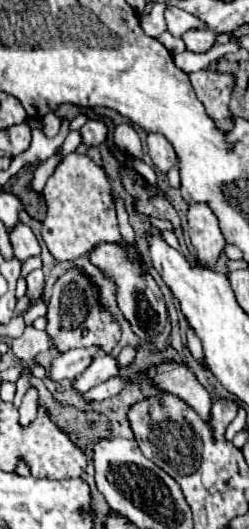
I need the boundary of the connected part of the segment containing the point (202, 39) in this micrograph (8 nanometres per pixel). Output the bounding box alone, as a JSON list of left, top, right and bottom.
[182,29,216,53]

